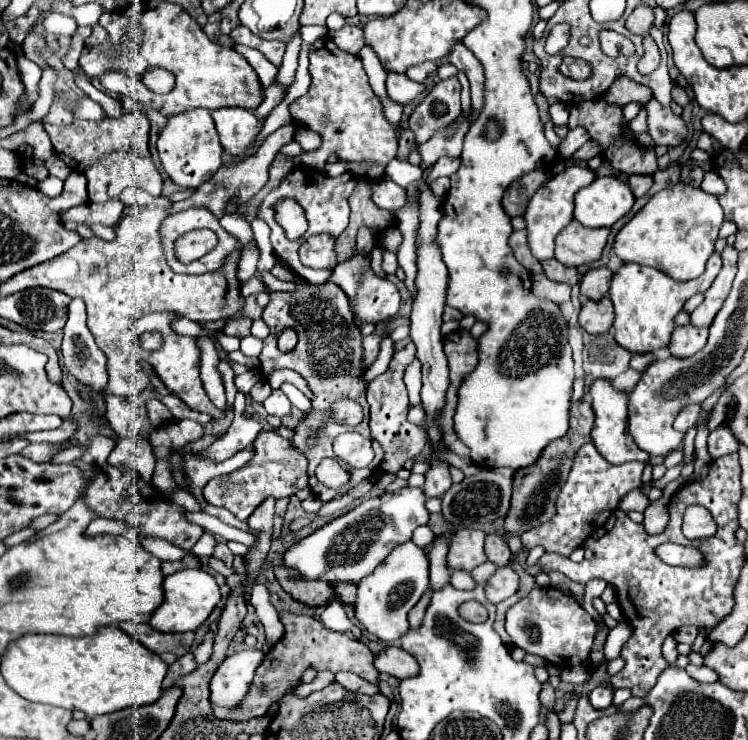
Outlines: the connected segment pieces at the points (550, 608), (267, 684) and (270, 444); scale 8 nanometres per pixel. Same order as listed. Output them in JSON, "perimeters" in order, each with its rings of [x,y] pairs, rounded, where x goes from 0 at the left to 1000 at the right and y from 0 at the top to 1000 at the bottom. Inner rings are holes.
{"perimeters":[[[[714,793],[706,807],[684,818],[676,828],[676,855],[684,872],[701,877],[703,882],[722,885],[738,899],[786,899],[791,861],[799,845],[794,836],[757,801],[741,793]]],[[[374,826],[372,831],[382,847],[382,858],[366,872],[361,882],[356,882],[350,899],[342,904],[337,928],[324,945],[324,953],[313,958],[283,953],[283,961],[289,969],[310,972],[310,974],[329,974],[337,969],[350,969],[366,947],[372,947],[377,939],[382,939],[393,928],[393,923],[404,915],[404,907],[409,901],[420,901],[422,907],[444,907],[444,909],[471,907],[495,923],[505,923],[505,907],[497,899],[500,885],[484,866],[476,866],[463,855],[441,853],[425,836],[412,834],[412,831],[396,831],[385,826]]],[[[350,582],[340,596],[340,618],[326,631],[305,639],[305,642],[281,647],[273,658],[273,674],[281,682],[291,682],[291,685],[310,691],[321,704],[329,704],[353,674],[388,672],[396,664],[412,658],[409,628],[412,628],[409,618],[401,615],[385,599],[385,593],[374,591],[366,582]]]]}

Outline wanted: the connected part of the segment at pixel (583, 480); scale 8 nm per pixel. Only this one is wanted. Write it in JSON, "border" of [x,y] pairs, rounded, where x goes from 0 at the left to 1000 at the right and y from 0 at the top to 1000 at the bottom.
{"border":[[[791,599],[778,601],[770,612],[762,645],[746,669],[746,677],[743,677],[746,696],[735,704],[725,707],[722,712],[703,718],[698,723],[698,736],[703,742],[722,736],[722,739],[727,739],[730,747],[746,747],[746,750],[762,753],[762,747],[767,742],[773,742],[799,715],[799,709],[805,709],[805,704],[821,693],[821,688],[826,688],[829,674],[840,664],[856,658],[858,634],[861,634],[861,626],[856,626],[856,623],[845,623],[837,628],[816,628],[797,609],[797,604]]]}

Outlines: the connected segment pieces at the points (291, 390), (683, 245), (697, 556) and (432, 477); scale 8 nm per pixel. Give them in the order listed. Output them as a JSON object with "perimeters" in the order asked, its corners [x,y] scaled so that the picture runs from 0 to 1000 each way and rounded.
{"perimeters":[[[[380,518],[374,526],[377,526],[377,531],[388,539],[388,545],[390,545],[393,550],[398,550],[398,553],[406,555],[406,558],[414,555],[414,542],[412,542],[412,536],[409,536],[398,523],[393,523],[390,518]]],[[[906,247],[898,253],[890,253],[885,258],[880,258],[824,318],[821,323],[821,342],[840,355],[856,355],[856,358],[866,358],[874,361],[885,369],[890,369],[898,377],[906,380],[922,380],[930,377],[933,372],[941,369],[941,358],[947,353],[947,347],[955,339],[955,326],[960,320],[960,309],[968,299],[968,288],[965,280],[960,274],[960,269],[955,264],[941,261],[939,255],[928,255],[922,250]]],[[[888,734],[877,742],[877,750],[890,758],[893,764],[906,764],[906,766],[920,766],[920,769],[933,769],[941,766],[941,750],[930,739],[914,739],[914,736],[901,736],[901,734]]],[[[578,620],[578,634],[570,639],[570,653],[567,653],[570,672],[591,672],[602,658],[604,658],[604,647],[599,639],[599,628]]]]}

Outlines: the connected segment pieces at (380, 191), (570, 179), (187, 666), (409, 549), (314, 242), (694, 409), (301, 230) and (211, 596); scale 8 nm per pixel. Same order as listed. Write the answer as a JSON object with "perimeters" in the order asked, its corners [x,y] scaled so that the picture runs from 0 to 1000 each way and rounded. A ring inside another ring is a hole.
{"perimeters":[[[[519,239],[500,245],[497,255],[500,255],[497,269],[508,282],[519,282],[519,285],[529,288],[532,282],[537,282],[545,274],[545,258],[535,250],[529,250],[527,245],[521,245]]],[[[757,223],[754,231],[738,236],[709,269],[703,288],[701,288],[701,299],[703,299],[703,312],[706,312],[706,334],[711,339],[711,345],[719,353],[727,350],[738,350],[741,347],[741,320],[749,315],[749,309],[754,309],[767,293],[767,261],[783,250],[789,250],[797,242],[797,234],[786,226],[778,223]]],[[[249,882],[246,888],[241,888],[238,893],[233,893],[227,901],[225,901],[225,909],[222,909],[222,920],[219,920],[219,931],[225,928],[233,928],[235,920],[251,909],[257,909],[262,904],[262,893],[259,893],[259,885],[257,882]]],[[[543,731],[524,742],[524,747],[495,774],[487,780],[484,788],[479,788],[476,812],[473,812],[473,834],[476,839],[500,861],[516,869],[532,866],[545,853],[545,826],[559,815],[564,801],[572,793],[572,753],[567,742],[553,736],[551,731]]],[[[433,315],[412,320],[401,334],[401,353],[417,364],[439,364],[439,361],[447,364],[452,358],[452,345],[447,334],[449,334],[449,320]]],[[[920,547],[920,550],[914,550],[914,553],[906,558],[906,564],[901,566],[901,580],[917,585],[917,580],[925,577],[925,574],[930,572],[930,566],[933,566],[933,555],[936,555],[933,547]]],[[[380,269],[366,277],[369,297],[382,312],[382,320],[396,326],[405,320],[412,309],[412,300],[405,281],[393,269]]],[[[243,769],[219,782],[219,812],[203,828],[201,845],[203,850],[211,850],[217,855],[259,853],[273,842],[273,836],[281,831],[281,826],[291,812],[294,812],[294,793],[281,774],[275,774],[273,769]]]]}

